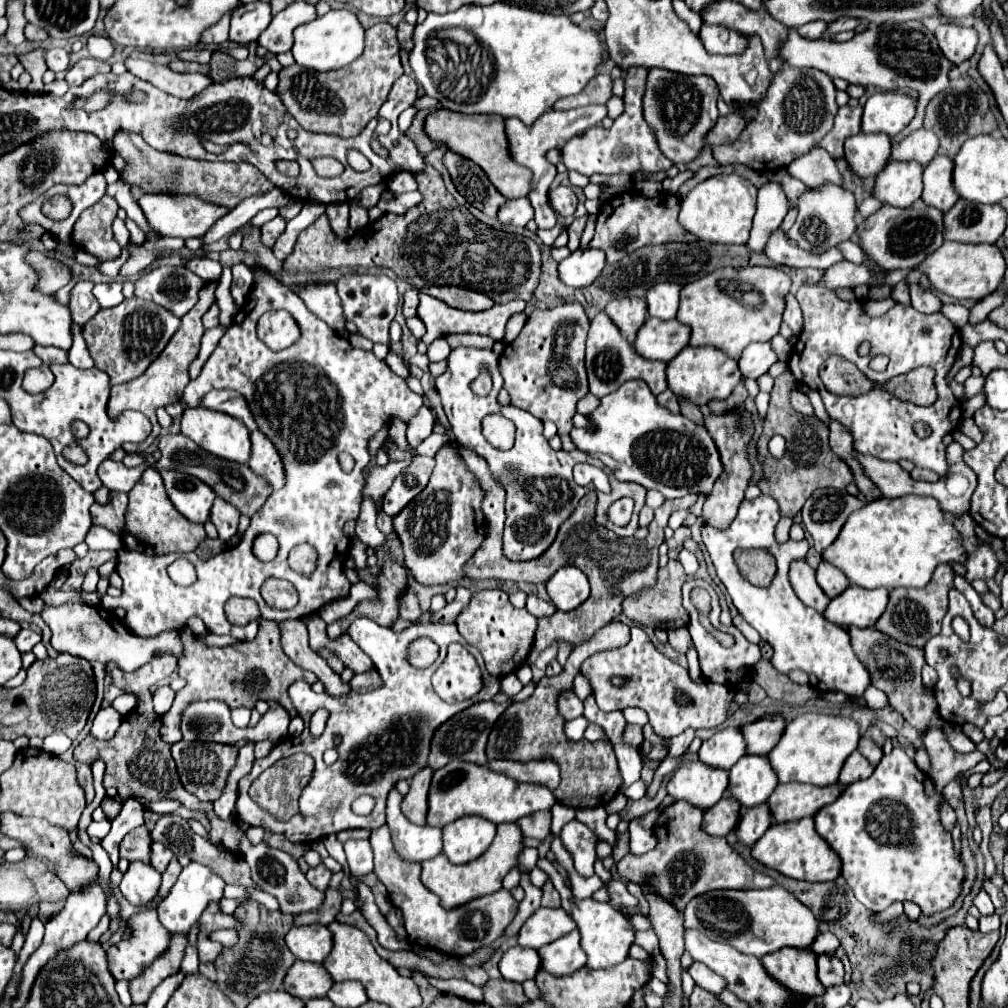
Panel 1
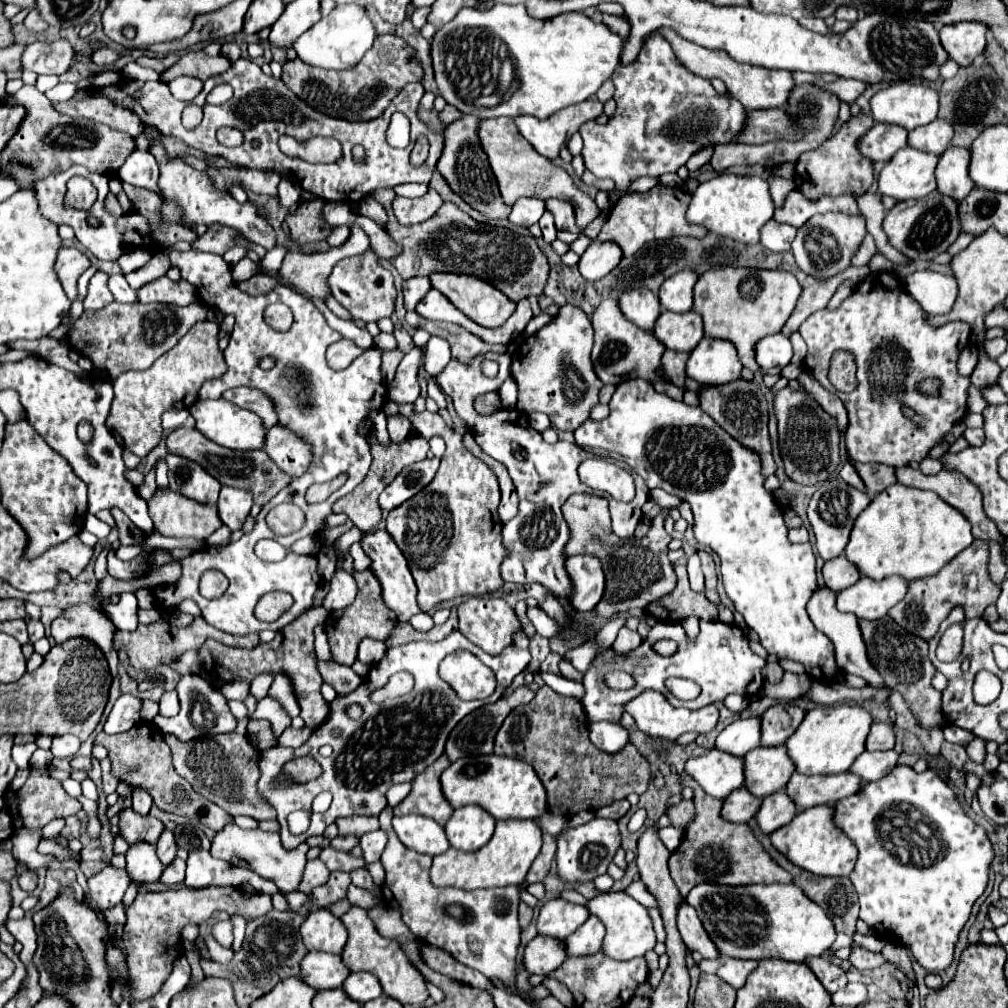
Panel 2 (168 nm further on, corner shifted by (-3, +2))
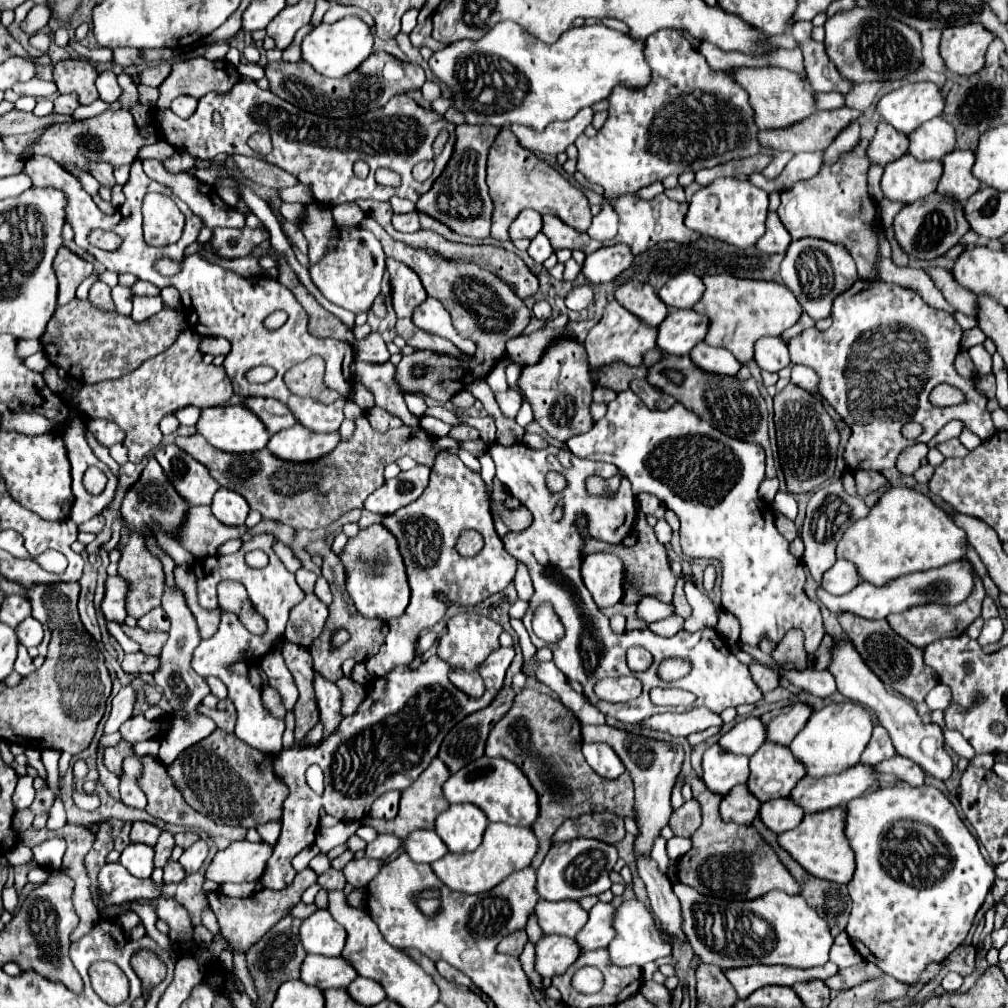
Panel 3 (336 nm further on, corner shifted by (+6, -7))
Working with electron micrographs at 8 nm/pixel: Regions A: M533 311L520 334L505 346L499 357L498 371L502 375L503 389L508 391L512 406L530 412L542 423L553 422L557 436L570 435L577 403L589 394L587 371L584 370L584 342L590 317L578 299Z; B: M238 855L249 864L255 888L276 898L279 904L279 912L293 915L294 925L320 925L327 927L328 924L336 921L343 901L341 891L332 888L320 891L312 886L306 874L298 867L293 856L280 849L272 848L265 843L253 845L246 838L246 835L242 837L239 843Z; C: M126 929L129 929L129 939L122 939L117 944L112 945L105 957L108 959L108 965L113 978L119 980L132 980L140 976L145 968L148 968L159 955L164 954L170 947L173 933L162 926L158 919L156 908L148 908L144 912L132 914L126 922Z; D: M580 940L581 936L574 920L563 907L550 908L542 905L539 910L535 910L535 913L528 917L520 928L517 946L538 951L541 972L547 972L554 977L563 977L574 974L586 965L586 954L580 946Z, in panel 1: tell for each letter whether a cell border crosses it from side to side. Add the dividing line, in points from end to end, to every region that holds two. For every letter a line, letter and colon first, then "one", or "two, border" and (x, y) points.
A: one
B: two, border (325, 891), (323, 902), (316, 909), (293, 915)
C: one
D: two, border (576, 929), (574, 928), (562, 937), (541, 945), (536, 950)

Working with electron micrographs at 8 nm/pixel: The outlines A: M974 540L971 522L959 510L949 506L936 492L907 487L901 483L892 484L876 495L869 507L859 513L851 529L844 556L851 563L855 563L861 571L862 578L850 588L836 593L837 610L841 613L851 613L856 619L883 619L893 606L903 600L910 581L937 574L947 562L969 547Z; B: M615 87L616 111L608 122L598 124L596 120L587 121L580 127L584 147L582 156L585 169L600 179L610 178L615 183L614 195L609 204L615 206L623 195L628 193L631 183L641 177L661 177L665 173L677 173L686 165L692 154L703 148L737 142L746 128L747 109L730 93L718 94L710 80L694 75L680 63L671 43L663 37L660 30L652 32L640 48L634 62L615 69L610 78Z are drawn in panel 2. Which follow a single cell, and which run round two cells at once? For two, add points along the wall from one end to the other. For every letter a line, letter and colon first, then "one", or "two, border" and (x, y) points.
A: two, border (862, 575), (872, 579), (881, 579), (889, 575), (898, 574), (909, 581)
B: one

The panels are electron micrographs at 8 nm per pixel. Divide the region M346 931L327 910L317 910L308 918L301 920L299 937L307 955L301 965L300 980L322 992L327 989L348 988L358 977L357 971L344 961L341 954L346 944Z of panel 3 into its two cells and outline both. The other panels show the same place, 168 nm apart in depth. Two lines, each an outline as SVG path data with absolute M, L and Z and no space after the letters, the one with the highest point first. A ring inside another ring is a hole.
M317 910L301 920L299 937L307 954L340 957L346 944L346 931L327 910Z
M307 954L301 965L300 980L322 992L327 989L348 988L358 977L357 971L340 957Z

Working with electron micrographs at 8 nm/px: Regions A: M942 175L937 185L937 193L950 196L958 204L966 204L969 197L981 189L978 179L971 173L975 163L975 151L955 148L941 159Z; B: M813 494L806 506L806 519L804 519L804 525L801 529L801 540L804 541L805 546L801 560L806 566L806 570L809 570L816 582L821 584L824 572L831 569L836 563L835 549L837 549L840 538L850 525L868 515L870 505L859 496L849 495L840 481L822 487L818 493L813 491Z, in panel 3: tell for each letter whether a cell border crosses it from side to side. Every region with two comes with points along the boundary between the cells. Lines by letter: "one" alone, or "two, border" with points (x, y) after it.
A: one
B: one

